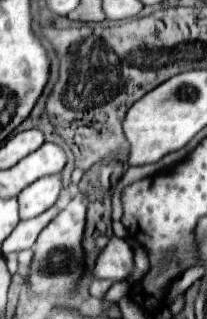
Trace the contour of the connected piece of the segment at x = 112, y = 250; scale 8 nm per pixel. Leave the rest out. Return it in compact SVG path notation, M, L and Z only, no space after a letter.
M114 236L98 256L92 274L96 278L108 278L120 282L120 280L128 280L132 272L134 272L134 252L126 244L126 240Z

